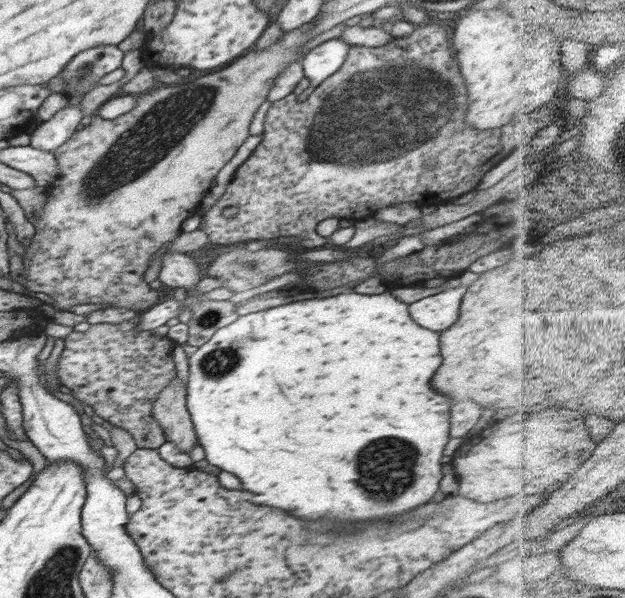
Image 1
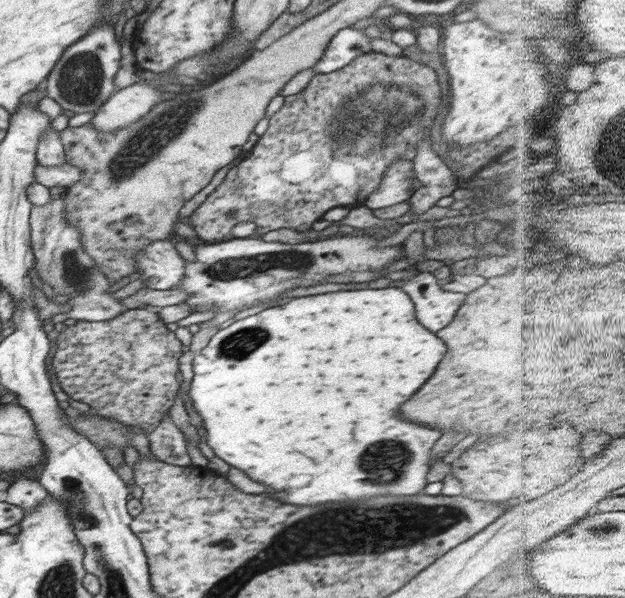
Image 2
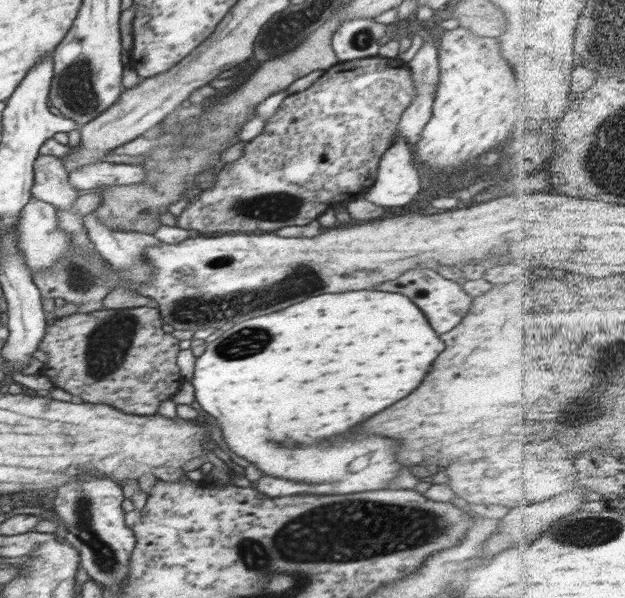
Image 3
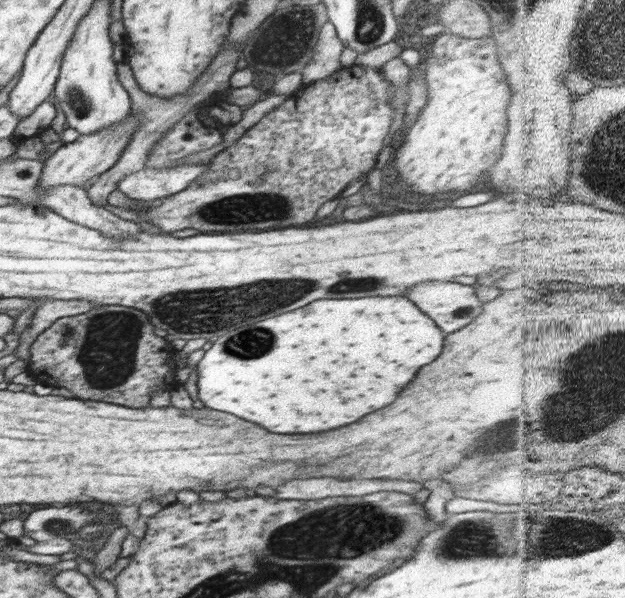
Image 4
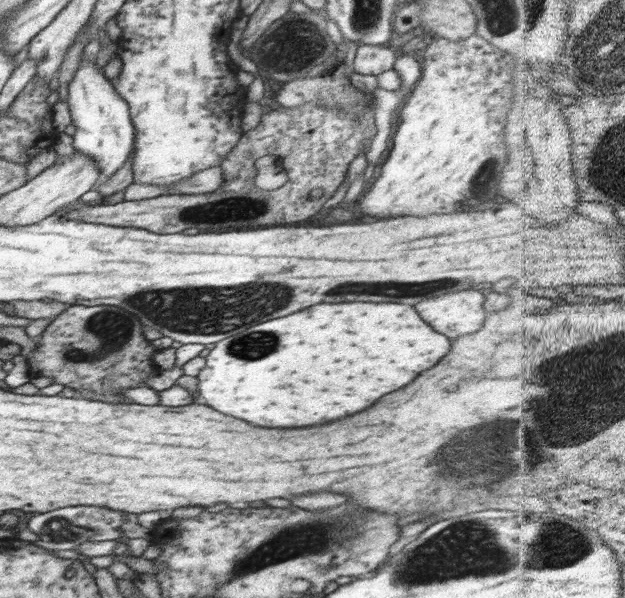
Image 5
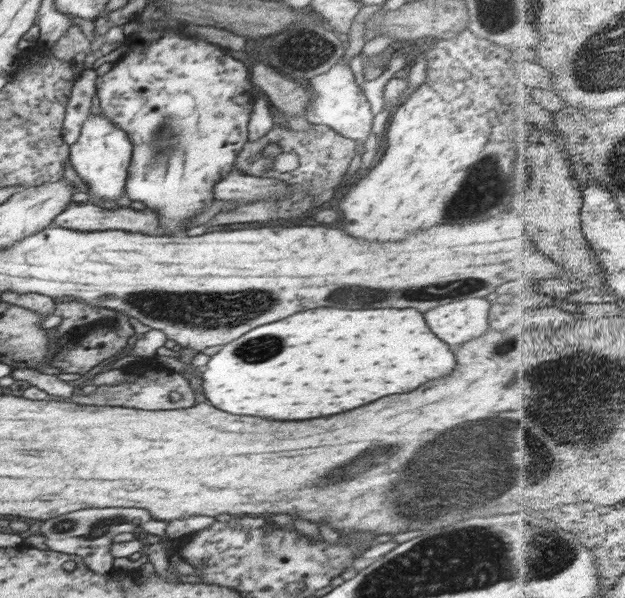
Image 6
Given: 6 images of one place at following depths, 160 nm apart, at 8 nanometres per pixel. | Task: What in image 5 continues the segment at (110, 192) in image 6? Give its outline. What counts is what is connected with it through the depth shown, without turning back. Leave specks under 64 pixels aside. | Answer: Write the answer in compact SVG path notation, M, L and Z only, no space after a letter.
M83 54L81 60L80 68L68 85L67 102L71 114L71 124L75 128L73 146L77 152L91 156L95 160L95 165L99 168L102 176L110 179L123 167L131 152L133 152L135 128L130 118L128 103L114 90L109 78L103 73L103 69L96 67L95 60L85 61Z

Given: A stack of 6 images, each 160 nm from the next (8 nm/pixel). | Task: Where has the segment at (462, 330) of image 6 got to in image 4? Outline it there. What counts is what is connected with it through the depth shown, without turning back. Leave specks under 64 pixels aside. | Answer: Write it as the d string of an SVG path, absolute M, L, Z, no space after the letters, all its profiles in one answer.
M456 282L416 284L408 292L408 298L448 334L470 324L478 312L474 288Z

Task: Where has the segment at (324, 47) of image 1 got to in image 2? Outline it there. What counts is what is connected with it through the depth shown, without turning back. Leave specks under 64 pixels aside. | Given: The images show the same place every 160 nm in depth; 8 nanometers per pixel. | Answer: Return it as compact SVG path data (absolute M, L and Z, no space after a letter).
M347 27L339 30L328 43L322 58L313 66L318 75L337 71L357 56L372 52L371 38L362 29Z

